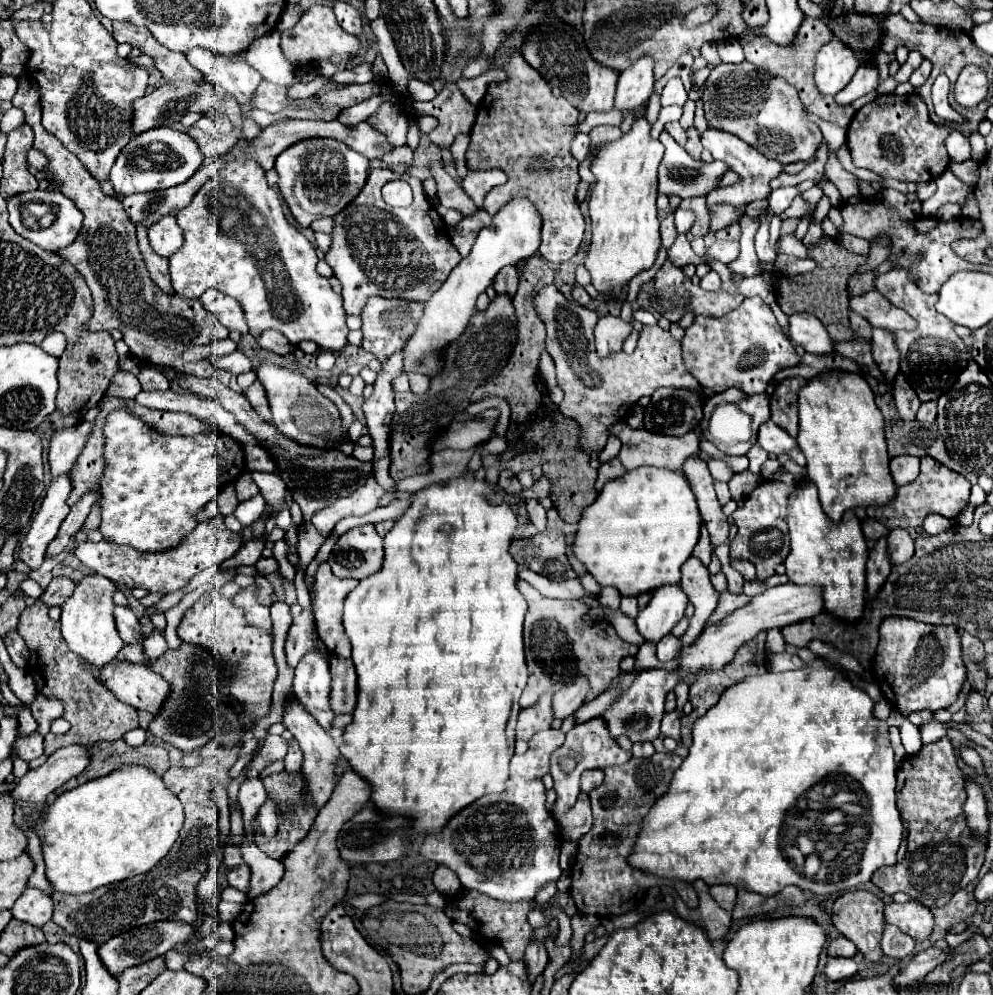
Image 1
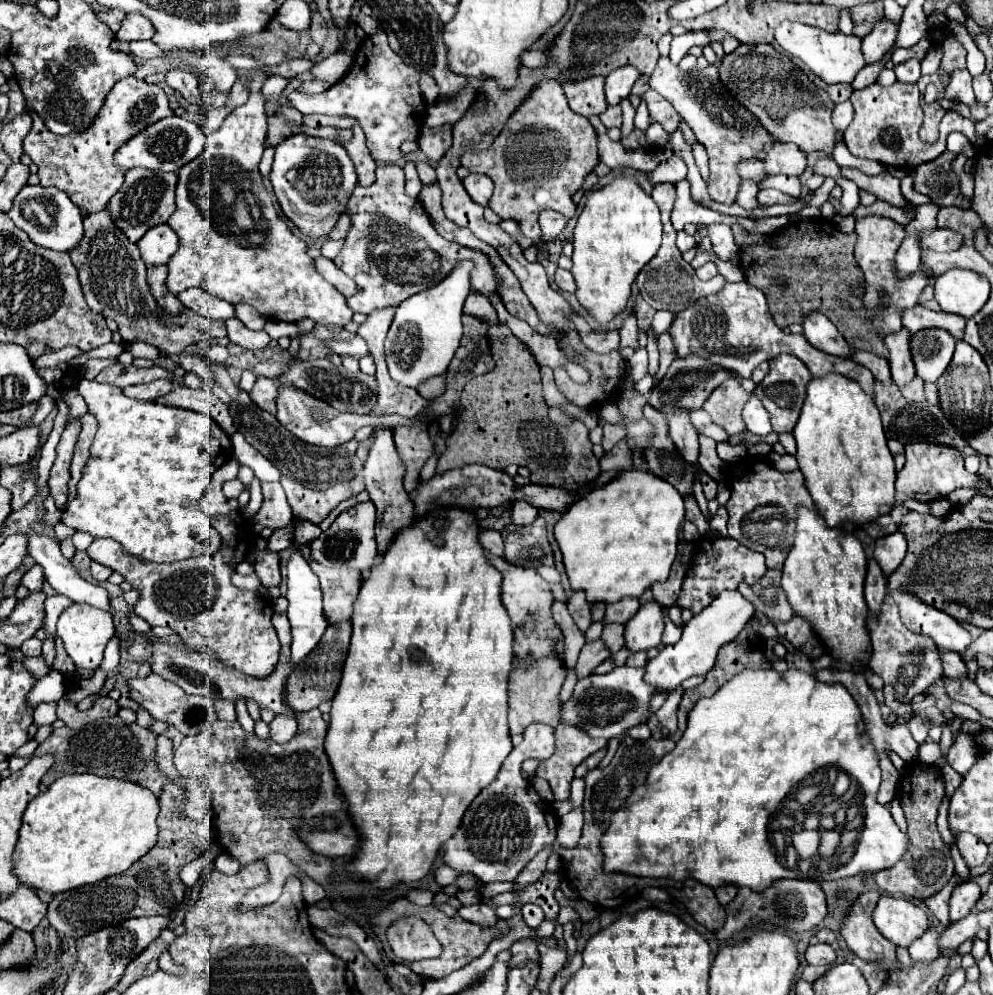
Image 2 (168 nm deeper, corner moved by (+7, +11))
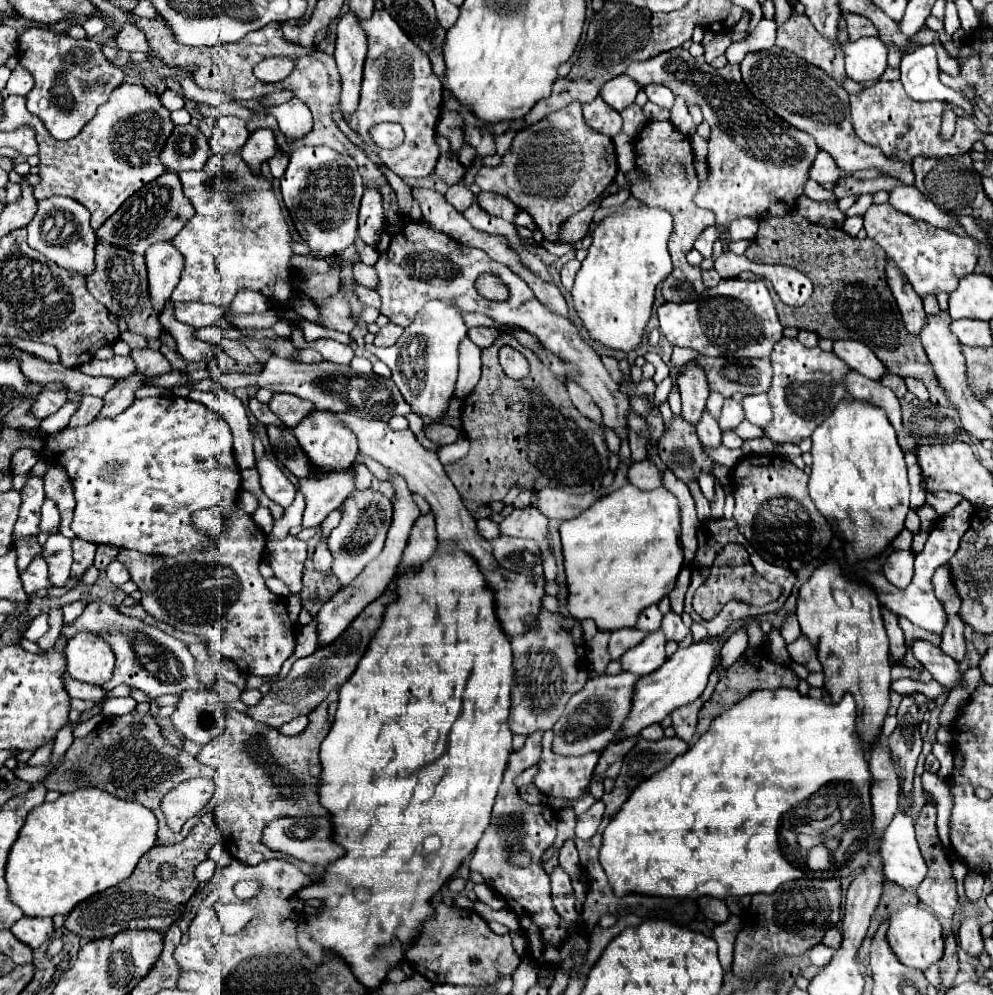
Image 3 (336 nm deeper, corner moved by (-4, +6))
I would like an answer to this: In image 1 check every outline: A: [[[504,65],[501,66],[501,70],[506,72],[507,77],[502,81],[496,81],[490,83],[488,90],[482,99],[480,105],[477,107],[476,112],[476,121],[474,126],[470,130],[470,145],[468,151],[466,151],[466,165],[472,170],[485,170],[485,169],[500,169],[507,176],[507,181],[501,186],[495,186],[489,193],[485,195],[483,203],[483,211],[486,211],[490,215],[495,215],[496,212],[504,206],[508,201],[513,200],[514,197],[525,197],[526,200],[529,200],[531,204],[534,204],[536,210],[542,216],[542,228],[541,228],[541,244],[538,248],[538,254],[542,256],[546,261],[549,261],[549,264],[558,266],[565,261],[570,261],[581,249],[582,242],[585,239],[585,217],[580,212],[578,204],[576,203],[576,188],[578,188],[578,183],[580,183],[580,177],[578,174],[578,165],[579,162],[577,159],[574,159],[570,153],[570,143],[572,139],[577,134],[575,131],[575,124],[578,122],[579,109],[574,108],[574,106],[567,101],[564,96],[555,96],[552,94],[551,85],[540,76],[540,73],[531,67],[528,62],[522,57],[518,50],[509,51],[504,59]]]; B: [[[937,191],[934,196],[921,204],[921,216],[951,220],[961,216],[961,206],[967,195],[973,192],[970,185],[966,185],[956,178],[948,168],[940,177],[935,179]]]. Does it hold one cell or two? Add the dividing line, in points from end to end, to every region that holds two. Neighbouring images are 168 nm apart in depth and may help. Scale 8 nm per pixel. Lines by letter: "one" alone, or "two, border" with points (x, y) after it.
A: one
B: two, border (960, 206), (957, 203), (944, 203), (937, 210), (938, 216)

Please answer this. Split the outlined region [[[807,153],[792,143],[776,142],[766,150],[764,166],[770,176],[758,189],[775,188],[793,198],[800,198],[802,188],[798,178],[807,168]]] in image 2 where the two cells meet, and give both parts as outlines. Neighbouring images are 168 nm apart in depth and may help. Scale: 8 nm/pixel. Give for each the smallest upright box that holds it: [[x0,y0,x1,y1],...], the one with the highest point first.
[[764,142,807,177],[758,175,802,198]]

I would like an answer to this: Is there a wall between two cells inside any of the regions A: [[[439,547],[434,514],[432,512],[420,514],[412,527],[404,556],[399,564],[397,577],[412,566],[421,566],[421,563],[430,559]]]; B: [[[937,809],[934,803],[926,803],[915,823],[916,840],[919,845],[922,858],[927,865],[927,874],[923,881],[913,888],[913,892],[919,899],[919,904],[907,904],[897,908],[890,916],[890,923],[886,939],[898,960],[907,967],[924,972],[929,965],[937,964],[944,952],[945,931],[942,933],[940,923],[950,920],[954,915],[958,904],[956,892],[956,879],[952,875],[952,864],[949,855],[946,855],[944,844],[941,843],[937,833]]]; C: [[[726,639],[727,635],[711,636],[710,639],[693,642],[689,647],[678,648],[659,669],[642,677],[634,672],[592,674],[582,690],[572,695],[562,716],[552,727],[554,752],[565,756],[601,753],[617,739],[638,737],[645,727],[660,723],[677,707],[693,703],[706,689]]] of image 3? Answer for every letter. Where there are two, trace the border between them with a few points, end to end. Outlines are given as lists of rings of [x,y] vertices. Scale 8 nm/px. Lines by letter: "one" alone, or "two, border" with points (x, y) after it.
A: one
B: two, border (919, 903), (924, 905), (936, 917), (942, 919)
C: two, border (640, 677), (634, 688), (632, 708), (624, 720), (620, 734), (622, 736)

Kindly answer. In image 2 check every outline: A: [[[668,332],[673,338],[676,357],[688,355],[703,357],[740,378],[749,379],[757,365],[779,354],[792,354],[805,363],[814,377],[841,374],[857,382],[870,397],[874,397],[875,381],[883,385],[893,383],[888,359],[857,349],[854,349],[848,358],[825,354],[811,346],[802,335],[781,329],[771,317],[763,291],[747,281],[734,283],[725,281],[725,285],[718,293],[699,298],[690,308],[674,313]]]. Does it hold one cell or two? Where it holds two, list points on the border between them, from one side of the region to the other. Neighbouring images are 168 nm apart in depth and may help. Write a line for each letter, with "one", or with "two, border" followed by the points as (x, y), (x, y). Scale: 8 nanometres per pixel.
A: two, border (849, 357), (866, 367), (872, 373), (875, 380)

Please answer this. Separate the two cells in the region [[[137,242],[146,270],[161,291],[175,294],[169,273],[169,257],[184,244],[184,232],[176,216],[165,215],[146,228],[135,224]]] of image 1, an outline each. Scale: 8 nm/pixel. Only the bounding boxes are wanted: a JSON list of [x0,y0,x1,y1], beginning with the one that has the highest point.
[[148,215,184,258],[135,224,175,294]]

